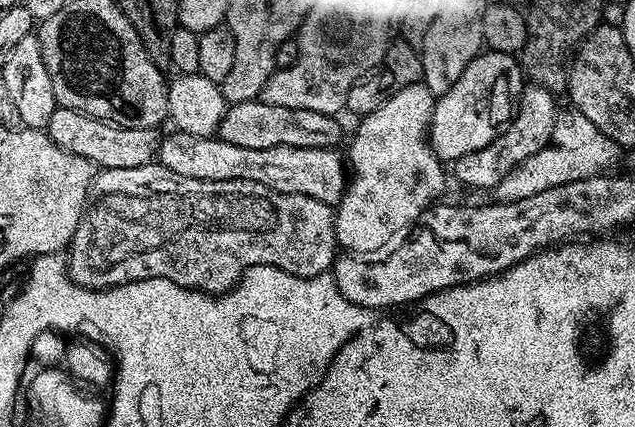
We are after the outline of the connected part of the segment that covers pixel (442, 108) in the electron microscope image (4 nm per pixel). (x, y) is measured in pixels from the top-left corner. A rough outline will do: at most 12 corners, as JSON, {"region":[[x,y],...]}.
{"region":[[482,51],[437,97],[442,163],[509,128],[527,85],[512,53]]}

